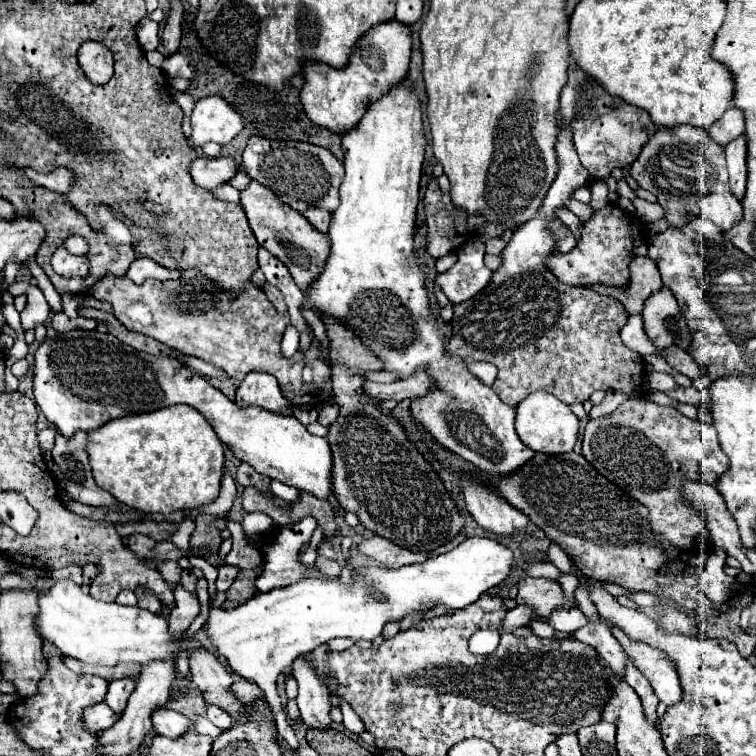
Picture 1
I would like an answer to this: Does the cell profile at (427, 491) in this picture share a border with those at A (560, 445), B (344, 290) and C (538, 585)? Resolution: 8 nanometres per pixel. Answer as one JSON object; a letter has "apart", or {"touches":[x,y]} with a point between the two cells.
{"A":"apart","B":{"touches":[360,343]},"C":"apart"}

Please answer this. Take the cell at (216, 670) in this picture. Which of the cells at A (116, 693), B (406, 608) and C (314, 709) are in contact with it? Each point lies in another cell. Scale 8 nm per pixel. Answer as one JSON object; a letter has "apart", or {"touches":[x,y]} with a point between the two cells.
{"A":"apart","B":{"touches":[204,648]},"C":"apart"}

